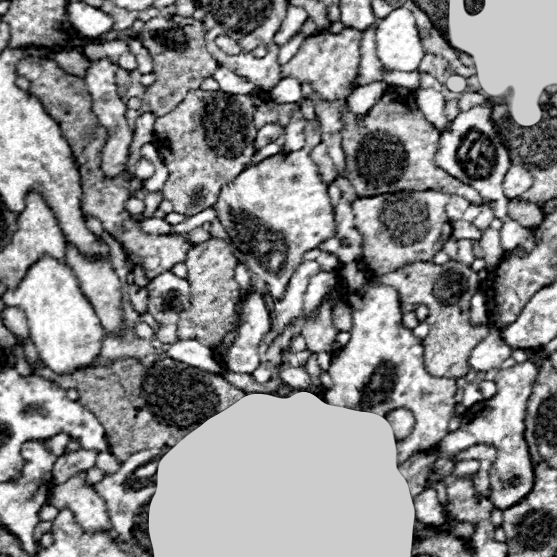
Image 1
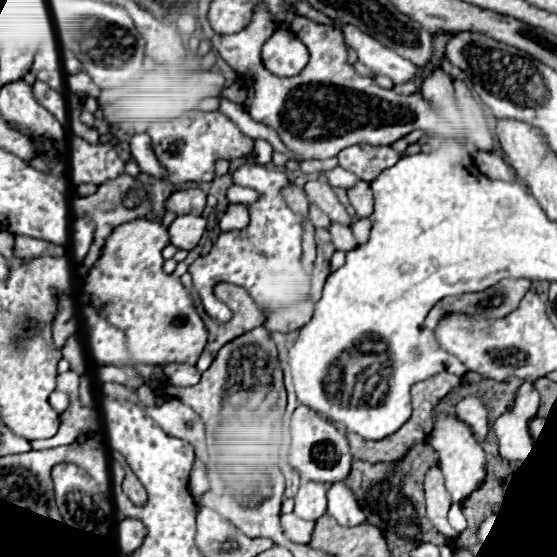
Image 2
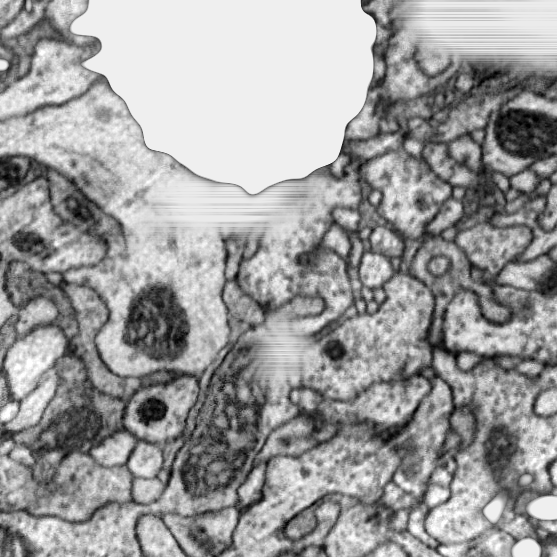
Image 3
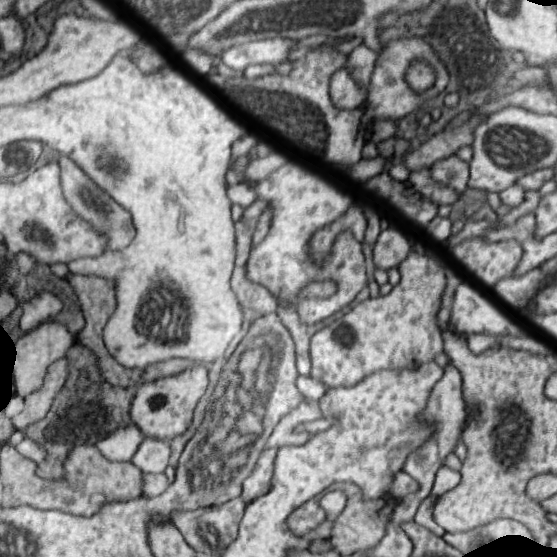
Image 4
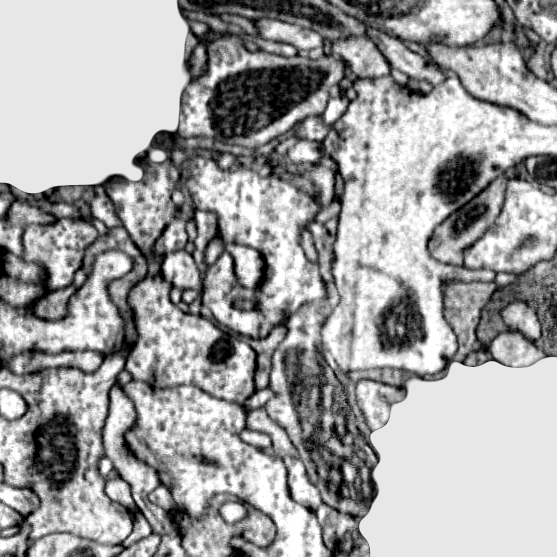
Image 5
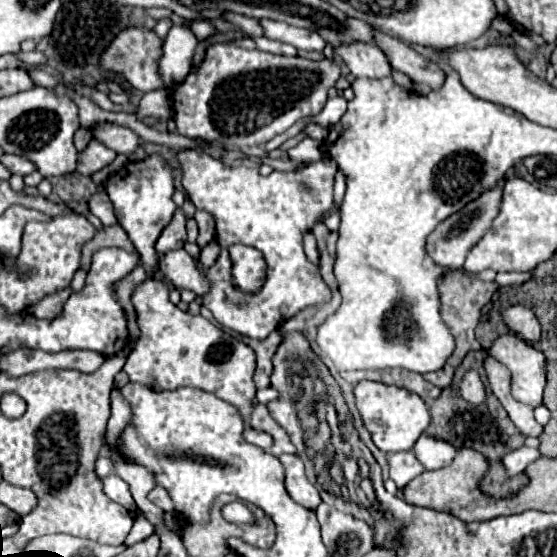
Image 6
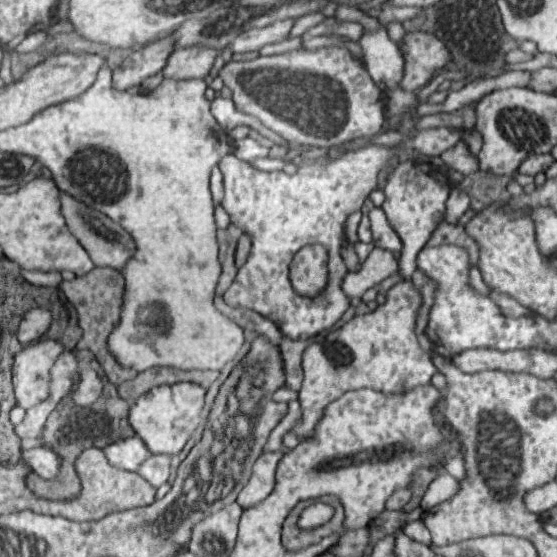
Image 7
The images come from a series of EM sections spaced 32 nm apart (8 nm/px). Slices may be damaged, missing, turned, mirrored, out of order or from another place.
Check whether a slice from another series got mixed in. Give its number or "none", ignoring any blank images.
1

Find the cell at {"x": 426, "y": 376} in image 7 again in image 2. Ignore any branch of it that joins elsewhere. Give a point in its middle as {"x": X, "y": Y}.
{"x": 126, "y": 286}

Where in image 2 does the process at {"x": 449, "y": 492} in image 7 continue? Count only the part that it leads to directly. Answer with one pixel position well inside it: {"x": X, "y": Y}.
{"x": 59, "y": 401}

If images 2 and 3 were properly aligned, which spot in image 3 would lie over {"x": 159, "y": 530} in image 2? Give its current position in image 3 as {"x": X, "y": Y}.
{"x": 264, "y": 549}

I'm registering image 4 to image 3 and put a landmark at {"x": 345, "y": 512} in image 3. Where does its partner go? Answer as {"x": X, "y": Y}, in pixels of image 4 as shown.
{"x": 353, "y": 501}

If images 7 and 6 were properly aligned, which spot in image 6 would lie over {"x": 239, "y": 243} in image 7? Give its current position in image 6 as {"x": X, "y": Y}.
{"x": 317, "y": 243}

